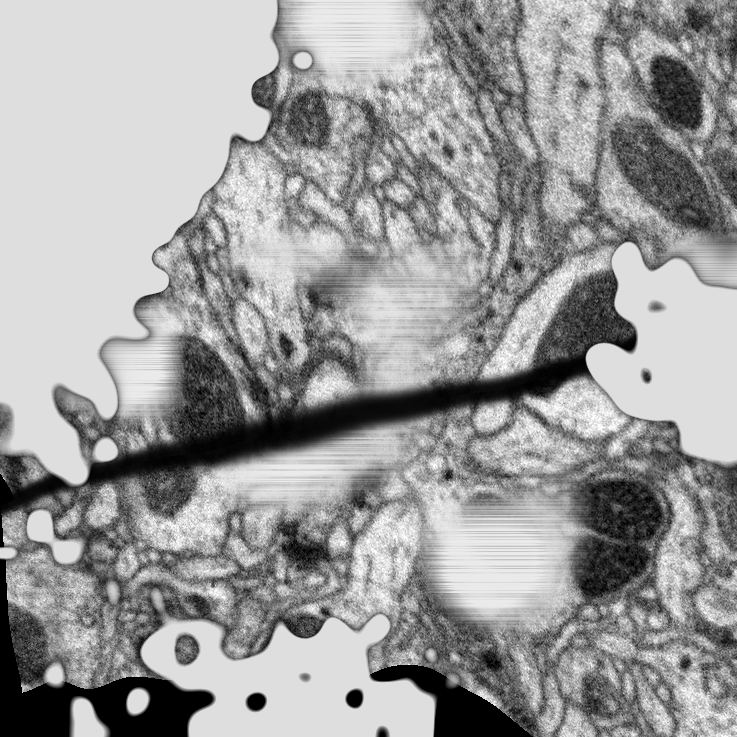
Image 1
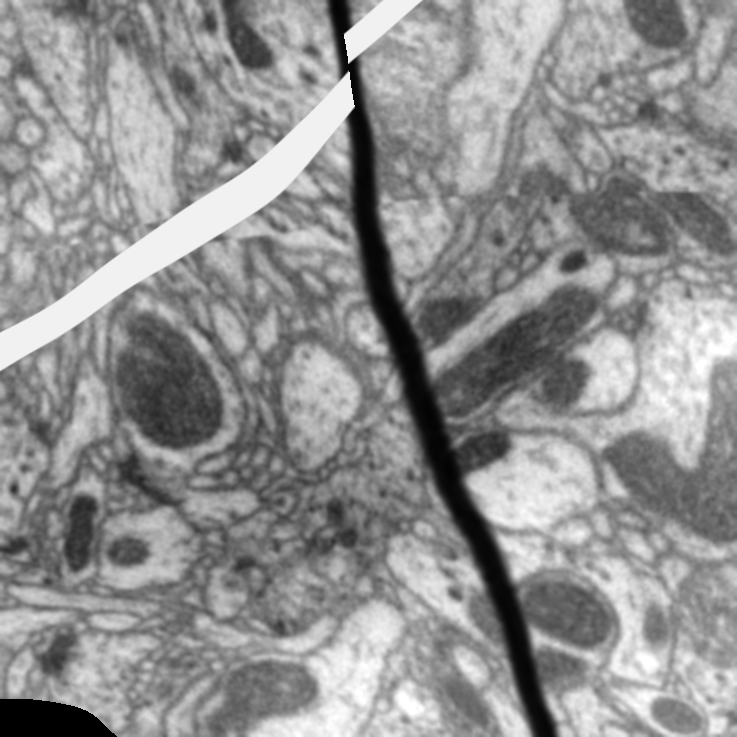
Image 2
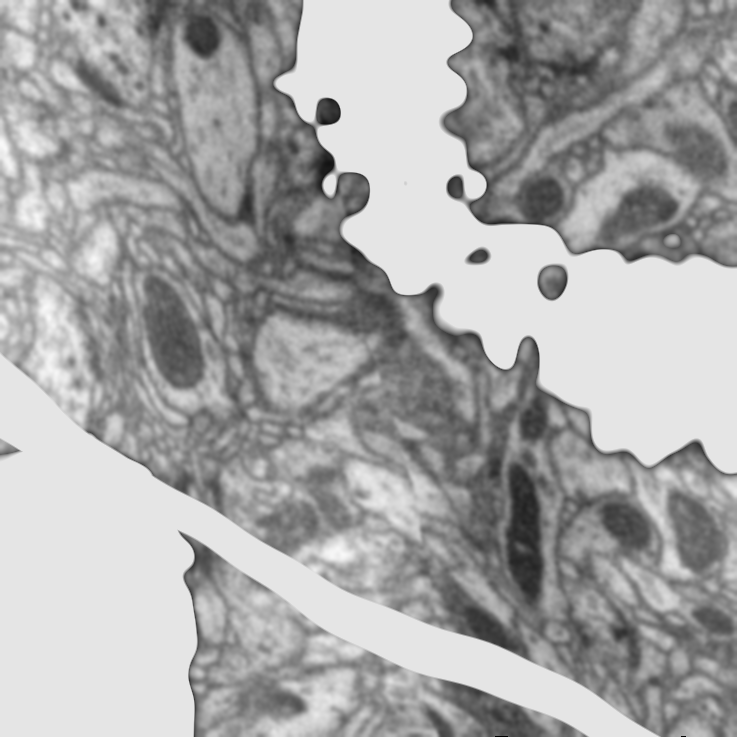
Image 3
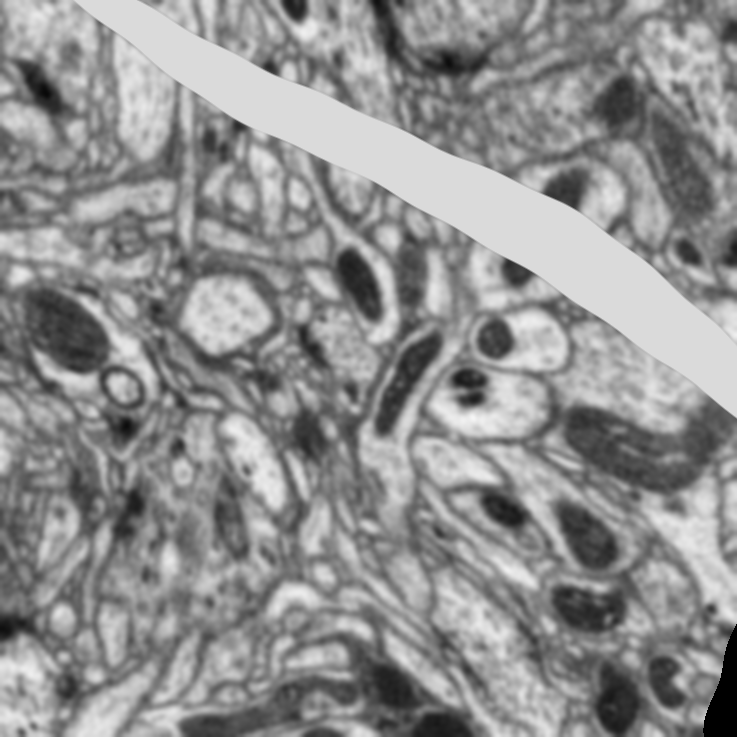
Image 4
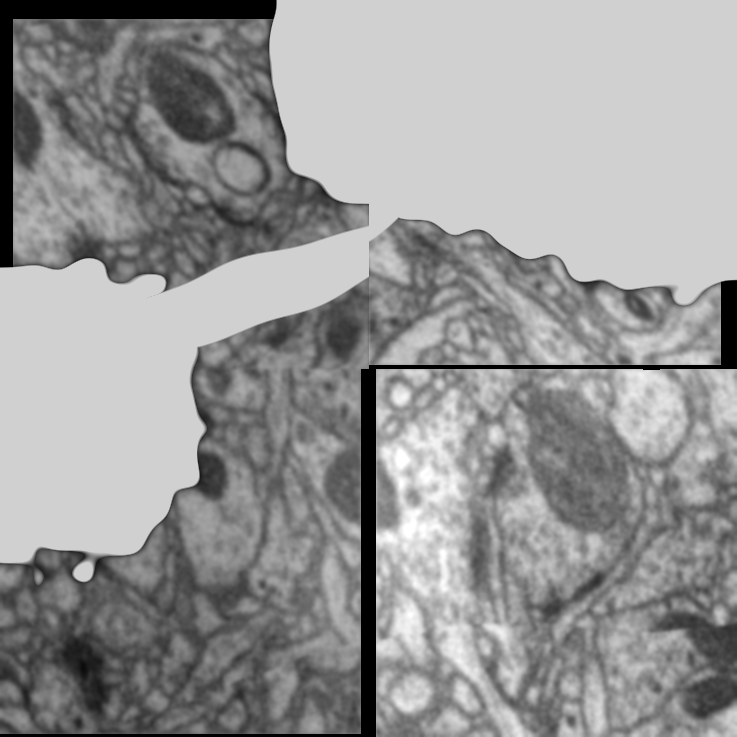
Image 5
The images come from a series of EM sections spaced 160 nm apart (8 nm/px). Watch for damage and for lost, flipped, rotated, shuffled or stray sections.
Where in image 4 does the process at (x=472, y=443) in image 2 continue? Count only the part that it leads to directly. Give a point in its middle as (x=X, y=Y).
(x=479, y=402)

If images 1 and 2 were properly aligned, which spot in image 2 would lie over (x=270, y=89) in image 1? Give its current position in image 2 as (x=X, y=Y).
(x=155, y=47)

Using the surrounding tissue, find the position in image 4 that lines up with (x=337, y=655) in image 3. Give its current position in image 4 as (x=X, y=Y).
(x=240, y=639)

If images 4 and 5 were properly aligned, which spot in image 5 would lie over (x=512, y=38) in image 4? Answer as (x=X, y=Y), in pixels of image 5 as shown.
(x=617, y=579)

